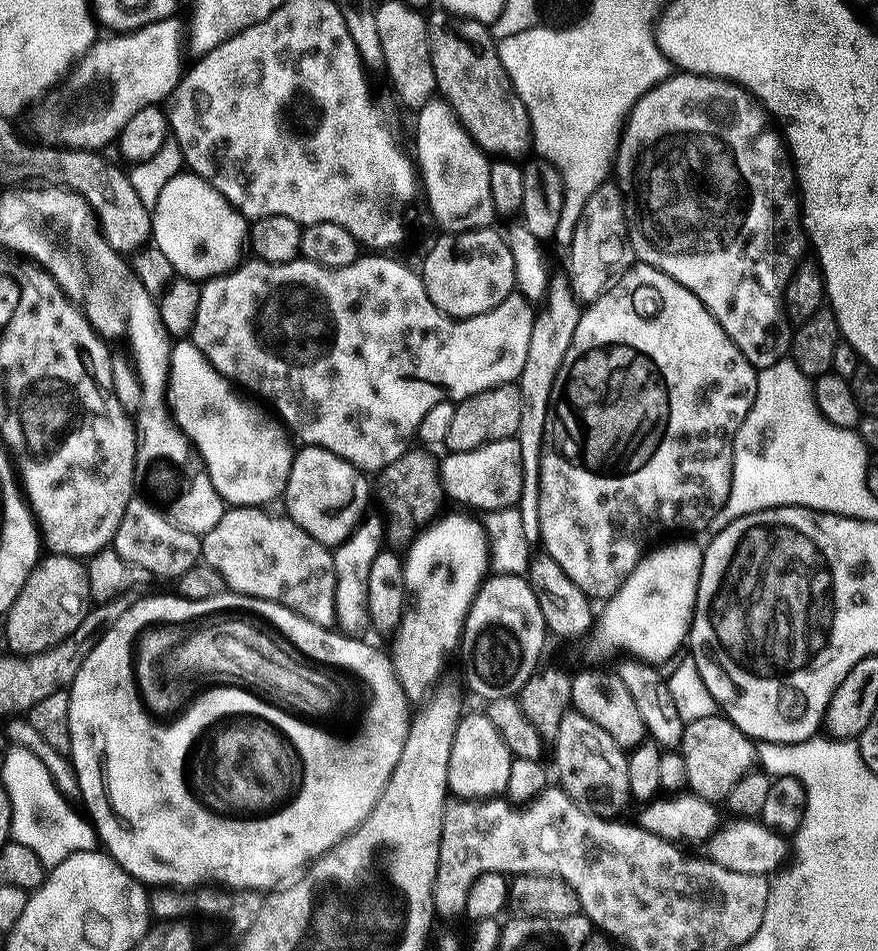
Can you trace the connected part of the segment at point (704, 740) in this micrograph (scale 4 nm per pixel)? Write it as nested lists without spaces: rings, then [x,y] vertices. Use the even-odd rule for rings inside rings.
[[[723,714],[689,720],[684,726],[684,741],[678,749],[686,762],[686,778],[691,795],[713,802],[723,801],[736,783],[749,775],[757,763],[756,744]]]

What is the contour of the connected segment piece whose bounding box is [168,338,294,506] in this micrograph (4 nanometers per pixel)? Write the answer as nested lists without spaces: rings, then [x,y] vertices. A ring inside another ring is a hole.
[[[184,338],[173,343],[168,400],[176,424],[199,452],[203,467],[210,474],[210,482],[214,482],[218,494],[225,502],[232,506],[263,506],[284,491],[292,469],[293,441],[285,425],[271,411],[263,412],[258,405],[243,400],[239,394],[233,381],[224,377],[191,339]]]

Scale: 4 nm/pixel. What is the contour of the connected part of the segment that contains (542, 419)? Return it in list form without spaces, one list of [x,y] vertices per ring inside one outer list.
[[[553,275],[549,279],[548,292],[544,295],[542,307],[544,309],[536,312],[534,330],[530,330],[530,350],[526,350],[526,366],[522,366],[518,381],[522,394],[522,419],[518,421],[518,430],[514,437],[518,446],[522,446],[523,482],[518,509],[522,516],[523,533],[530,542],[539,541],[540,538],[540,451],[544,448],[544,431],[554,378],[558,378],[558,370],[562,366],[562,358],[566,358],[566,350],[570,350],[570,342],[574,342],[574,330],[578,330],[582,311],[582,305],[573,294],[567,275]]]

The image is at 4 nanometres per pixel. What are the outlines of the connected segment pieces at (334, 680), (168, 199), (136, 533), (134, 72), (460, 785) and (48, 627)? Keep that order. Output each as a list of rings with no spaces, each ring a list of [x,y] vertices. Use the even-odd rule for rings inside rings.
[[[175,594],[148,596],[145,600],[144,597],[137,599],[135,604],[128,607],[126,614],[122,614],[122,618],[118,618],[118,622],[111,624],[100,636],[100,641],[94,646],[94,650],[90,650],[86,662],[82,662],[78,674],[70,685],[68,692],[70,742],[72,743],[70,761],[76,770],[77,782],[80,784],[80,797],[92,814],[90,823],[96,829],[99,843],[103,845],[108,855],[113,856],[119,864],[146,886],[176,886],[178,882],[194,884],[206,880],[200,883],[215,882],[229,889],[275,889],[281,882],[299,873],[302,866],[315,860],[322,853],[330,851],[343,836],[354,831],[372,813],[373,806],[384,792],[384,787],[388,785],[394,766],[398,766],[404,739],[408,736],[410,700],[400,688],[387,651],[379,652],[374,645],[367,644],[367,639],[346,636],[339,630],[333,630],[331,627],[315,624],[309,620],[302,622],[299,628],[296,626],[296,619],[300,616],[288,608],[284,618],[266,618],[266,623],[270,626],[270,638],[278,640],[280,646],[302,646],[302,666],[288,668],[284,664],[274,662],[254,646],[230,646],[229,636],[220,628],[224,624],[230,624],[231,613],[232,594],[201,600],[184,600]],[[247,728],[270,730],[276,736],[274,740],[278,740],[278,746],[276,746],[278,752],[274,752],[270,758],[268,750],[266,752],[249,750],[249,748],[262,748],[262,744],[260,746],[246,744],[239,748]],[[220,730],[228,734],[228,744],[220,748],[224,756],[215,756],[216,743],[220,740]]]
[[[181,171],[179,176],[170,178],[158,194],[158,202],[152,213],[152,240],[155,248],[170,262],[173,273],[181,277],[203,282],[213,276],[223,276],[241,263],[244,243],[248,240],[249,221],[225,198],[213,184],[208,183],[191,171]]]
[[[133,498],[126,506],[126,514],[122,514],[122,522],[118,522],[116,531],[116,553],[126,558],[126,562],[142,566],[142,570],[150,570],[153,578],[175,578],[186,574],[186,570],[190,570],[190,566],[194,566],[201,559],[201,537],[174,526],[174,522],[170,522],[155,503],[144,500]]]
[[[176,18],[156,20],[145,28],[136,29],[135,32],[112,34],[109,35],[109,40],[97,39],[96,43],[72,64],[67,75],[55,86],[48,88],[31,109],[32,132],[40,139],[37,141],[44,146],[104,150],[111,140],[113,143],[119,137],[122,126],[126,126],[126,122],[130,122],[130,118],[134,118],[138,110],[167,101],[182,75],[182,24],[178,21]]]
[[[483,712],[461,715],[456,731],[456,741],[450,750],[448,767],[448,790],[453,797],[462,800],[483,801],[507,793],[510,782],[510,766],[514,757],[506,742],[494,730],[488,716]]]
[[[45,555],[26,578],[18,598],[14,598],[3,621],[4,636],[12,647],[9,649],[22,656],[44,652],[60,640],[65,640],[74,630],[78,630],[78,622],[82,622],[89,607],[87,567],[75,556]]]

